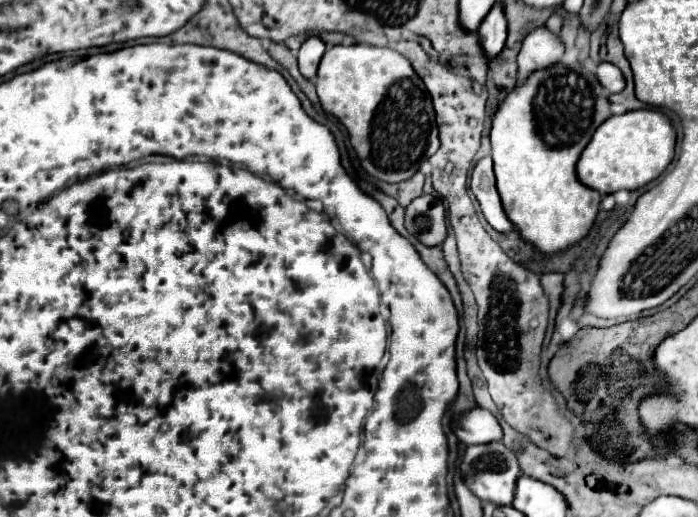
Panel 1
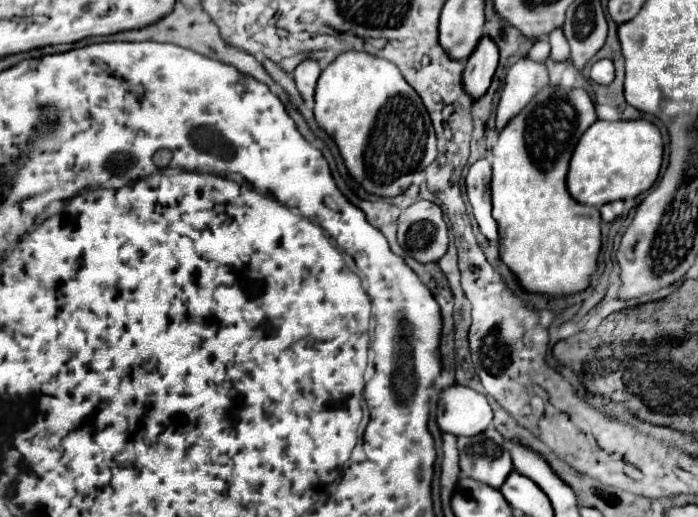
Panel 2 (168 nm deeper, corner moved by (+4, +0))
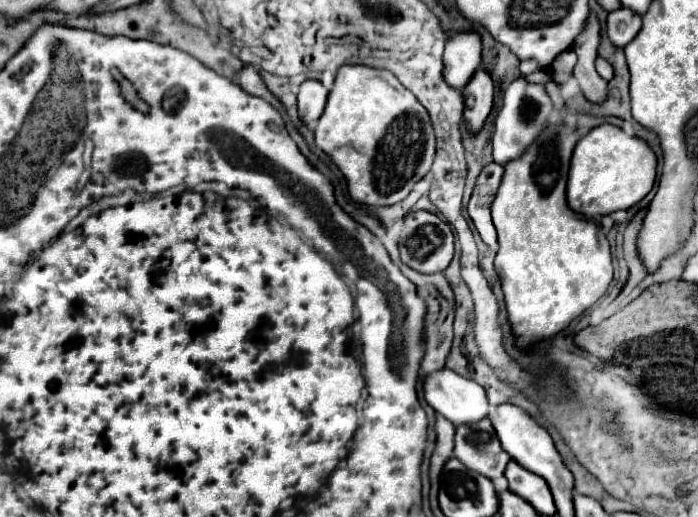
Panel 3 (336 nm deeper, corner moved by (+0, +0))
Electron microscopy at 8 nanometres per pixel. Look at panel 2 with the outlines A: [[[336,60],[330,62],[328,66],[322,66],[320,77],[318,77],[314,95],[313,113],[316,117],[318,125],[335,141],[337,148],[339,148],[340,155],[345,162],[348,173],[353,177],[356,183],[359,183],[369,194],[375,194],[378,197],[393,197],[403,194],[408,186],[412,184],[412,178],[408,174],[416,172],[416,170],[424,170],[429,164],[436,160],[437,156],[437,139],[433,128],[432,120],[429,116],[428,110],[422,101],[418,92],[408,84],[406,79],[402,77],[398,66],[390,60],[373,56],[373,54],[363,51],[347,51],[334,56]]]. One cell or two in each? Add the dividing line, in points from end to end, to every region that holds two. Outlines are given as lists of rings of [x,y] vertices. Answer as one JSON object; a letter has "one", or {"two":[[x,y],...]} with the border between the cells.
{"A":"one"}

